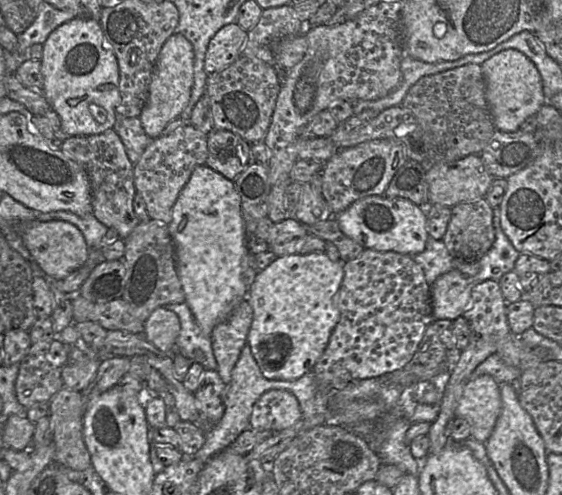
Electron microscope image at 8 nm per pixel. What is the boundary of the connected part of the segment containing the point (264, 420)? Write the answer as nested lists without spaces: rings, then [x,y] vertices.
[[[271,389],[254,404],[250,428],[277,434],[297,425],[302,419],[302,411],[294,394],[287,390]]]

